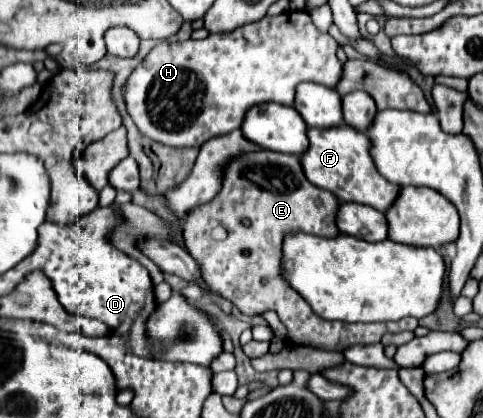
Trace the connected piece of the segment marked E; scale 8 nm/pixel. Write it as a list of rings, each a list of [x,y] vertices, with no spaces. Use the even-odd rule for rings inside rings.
[[[274,151],[240,155],[228,169],[228,175],[224,175],[220,195],[212,203],[196,207],[184,221],[184,245],[200,263],[202,279],[212,291],[230,299],[246,315],[260,315],[268,309],[276,311],[288,329],[288,341],[294,345],[342,353],[352,345],[380,343],[384,333],[414,331],[418,327],[414,317],[404,317],[394,323],[324,321],[282,277],[284,237],[290,233],[310,233],[334,239],[340,233],[336,225],[338,207],[340,201],[330,191],[306,179],[298,155]],[[244,219],[248,219],[250,225],[244,225]]]

